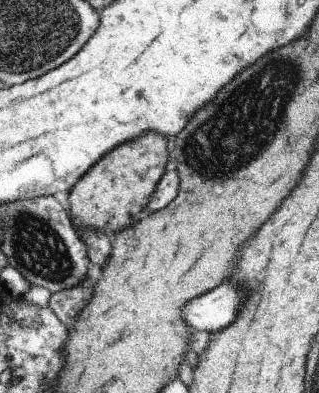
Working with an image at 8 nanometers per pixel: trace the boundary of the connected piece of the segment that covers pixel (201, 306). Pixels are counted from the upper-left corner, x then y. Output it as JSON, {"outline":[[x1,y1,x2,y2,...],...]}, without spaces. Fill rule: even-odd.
{"outline":[[223,283,211,289,209,293,185,303,185,307,181,309,181,319,197,331,207,333,221,331,233,321,241,299,243,299,241,289]]}

